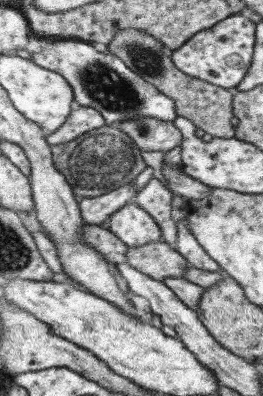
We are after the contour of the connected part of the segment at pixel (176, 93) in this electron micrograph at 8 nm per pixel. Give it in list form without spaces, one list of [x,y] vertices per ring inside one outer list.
[[[121,29],[117,31],[112,42],[107,46],[109,54],[125,64],[125,68],[137,74],[140,78],[151,83],[161,94],[173,101],[176,116],[188,118],[197,129],[215,138],[232,138],[234,129],[231,126],[232,93],[233,90],[209,84],[208,82],[195,79],[173,67],[170,60],[170,50],[164,48],[157,39],[135,31],[135,29]]]

